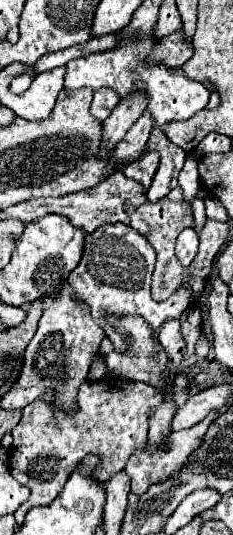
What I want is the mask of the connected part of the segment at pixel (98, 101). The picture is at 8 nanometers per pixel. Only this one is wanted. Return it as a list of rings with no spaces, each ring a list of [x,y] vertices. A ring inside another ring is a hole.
[[[94,91],[94,101],[92,101],[92,115],[100,121],[104,121],[112,109],[118,105],[118,95],[114,95],[114,91]]]

